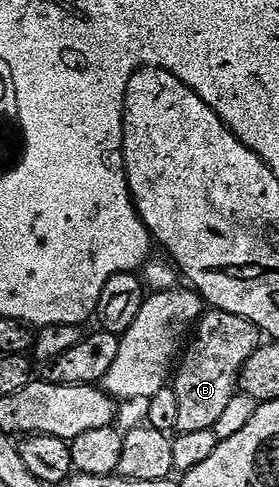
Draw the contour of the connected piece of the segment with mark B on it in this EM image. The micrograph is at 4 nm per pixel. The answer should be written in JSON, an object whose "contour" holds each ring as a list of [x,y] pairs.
{"contour":[[[209,309],[194,330],[174,370],[174,389],[178,396],[176,434],[202,432],[218,424],[218,416],[222,416],[226,404],[238,392],[240,370],[262,344],[262,331],[255,324],[225,310]]]}

